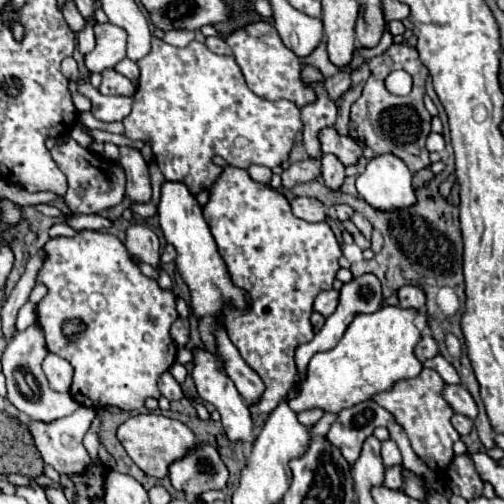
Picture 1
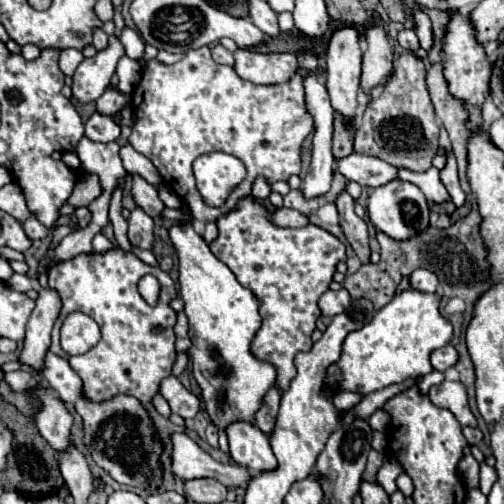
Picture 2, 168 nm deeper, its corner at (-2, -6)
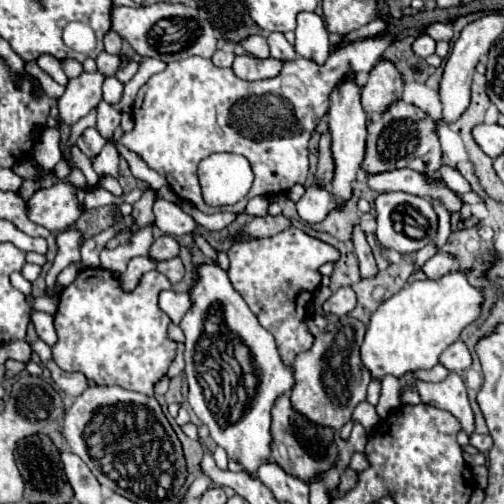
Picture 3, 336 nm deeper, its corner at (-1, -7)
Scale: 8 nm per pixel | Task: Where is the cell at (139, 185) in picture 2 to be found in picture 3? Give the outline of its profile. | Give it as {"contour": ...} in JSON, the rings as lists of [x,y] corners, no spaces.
{"contour":[[[158,198],[154,202],[154,214],[156,214],[156,226],[168,234],[168,236],[182,236],[192,234],[196,230],[196,222],[190,214],[186,214],[178,204]]]}

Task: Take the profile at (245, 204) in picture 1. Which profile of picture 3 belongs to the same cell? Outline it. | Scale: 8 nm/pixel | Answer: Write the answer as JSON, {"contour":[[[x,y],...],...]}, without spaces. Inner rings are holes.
{"contour":[[[290,226],[286,228],[286,232],[280,232],[270,238],[234,242],[228,252],[228,258],[228,278],[232,286],[240,292],[250,310],[258,316],[260,324],[274,336],[282,360],[290,366],[296,354],[308,350],[314,342],[314,336],[306,328],[306,316],[312,292],[320,286],[322,280],[318,268],[326,262],[336,262],[340,258],[340,252]],[[298,300],[300,314],[296,310]]]}

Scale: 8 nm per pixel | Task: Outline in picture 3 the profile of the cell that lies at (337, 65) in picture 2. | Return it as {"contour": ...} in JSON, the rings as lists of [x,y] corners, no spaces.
{"contour":[[[348,78],[332,92],[328,126],[332,136],[332,158],[334,158],[334,178],[332,178],[330,194],[338,206],[344,206],[352,198],[352,182],[356,182],[358,178],[366,150],[366,112],[360,104],[360,88],[354,78]]]}

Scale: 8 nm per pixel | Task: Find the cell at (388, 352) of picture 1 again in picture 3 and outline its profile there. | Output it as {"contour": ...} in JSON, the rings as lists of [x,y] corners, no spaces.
{"contour":[[[456,270],[448,272],[446,276],[438,280],[422,280],[422,282],[412,282],[406,288],[402,288],[398,294],[394,294],[390,300],[382,302],[378,310],[372,314],[372,320],[368,324],[364,342],[362,342],[362,362],[364,366],[372,372],[372,378],[382,380],[386,374],[402,376],[406,372],[414,370],[428,370],[438,364],[440,354],[460,338],[460,332],[472,324],[482,310],[484,302],[484,292],[482,288],[476,288],[468,282],[468,270]]]}

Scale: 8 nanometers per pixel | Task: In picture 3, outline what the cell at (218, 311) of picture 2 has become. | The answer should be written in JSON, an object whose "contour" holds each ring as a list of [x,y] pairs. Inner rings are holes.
{"contour":[[[202,264],[196,270],[200,274],[200,280],[194,284],[194,288],[190,292],[192,308],[188,310],[188,314],[180,322],[180,328],[186,336],[186,342],[184,342],[186,344],[186,350],[184,350],[186,370],[184,370],[184,374],[186,374],[186,382],[188,382],[188,404],[192,406],[192,410],[200,418],[200,422],[210,428],[212,440],[226,450],[228,458],[238,462],[250,476],[256,478],[256,470],[264,462],[270,460],[270,448],[272,448],[272,432],[270,432],[272,416],[270,416],[270,412],[272,412],[274,400],[294,388],[294,374],[292,374],[292,368],[288,368],[282,362],[276,342],[274,342],[274,336],[264,326],[260,326],[254,312],[248,308],[248,304],[242,300],[242,296],[230,284],[228,274],[216,264]],[[218,306],[222,310],[222,318],[224,318],[226,328],[230,328],[230,332],[234,330],[234,334],[238,334],[242,338],[242,342],[250,348],[254,368],[248,376],[246,376],[246,372],[242,374],[242,384],[236,384],[236,396],[230,396],[232,400],[228,400],[228,398],[224,400],[224,396],[218,396],[218,398],[214,398],[218,402],[210,402],[208,398],[204,398],[204,388],[202,388],[200,380],[196,378],[194,344],[198,344],[198,340],[202,336],[204,316]]]}

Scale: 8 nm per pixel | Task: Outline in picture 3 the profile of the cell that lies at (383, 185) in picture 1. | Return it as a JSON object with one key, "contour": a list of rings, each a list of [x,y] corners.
{"contour":[[[386,192],[376,198],[374,206],[376,206],[376,222],[378,222],[376,238],[380,246],[388,250],[396,250],[400,254],[412,254],[434,240],[438,216],[426,198],[412,194],[408,196],[404,192]]]}

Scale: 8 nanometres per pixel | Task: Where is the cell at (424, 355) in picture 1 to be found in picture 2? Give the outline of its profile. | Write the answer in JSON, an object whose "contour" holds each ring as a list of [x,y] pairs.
{"contour":[[[447,343],[445,347],[435,349],[431,353],[431,365],[437,371],[447,371],[449,367],[455,365],[455,361],[457,361],[457,351],[455,351],[455,347],[451,343]]]}

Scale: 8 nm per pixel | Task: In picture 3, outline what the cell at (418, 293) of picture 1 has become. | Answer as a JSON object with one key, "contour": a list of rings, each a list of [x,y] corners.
{"contour":[[[436,252],[422,268],[422,272],[428,276],[428,278],[440,278],[444,274],[448,274],[450,270],[454,270],[454,264],[456,264],[456,258],[448,252]]]}

